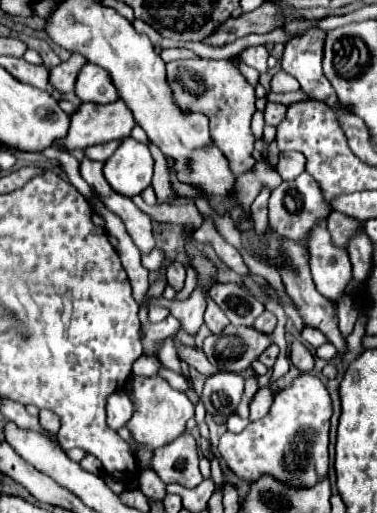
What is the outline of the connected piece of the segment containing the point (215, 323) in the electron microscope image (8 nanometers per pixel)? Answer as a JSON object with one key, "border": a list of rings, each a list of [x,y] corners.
{"border":[[[209,291],[205,293],[205,301],[207,301],[207,309],[205,309],[205,325],[211,329],[211,333],[221,333],[221,329],[225,329],[225,325],[229,323],[225,313],[221,313],[221,309],[217,307],[217,303],[213,303]]]}

